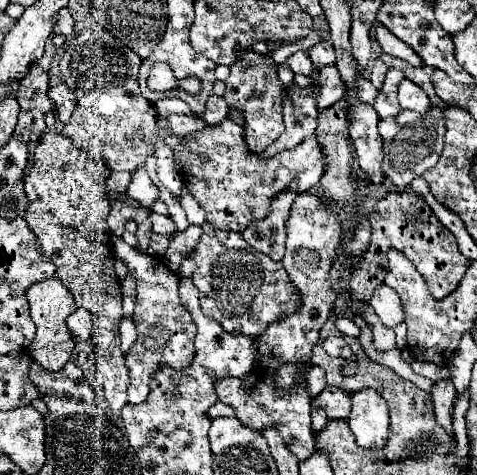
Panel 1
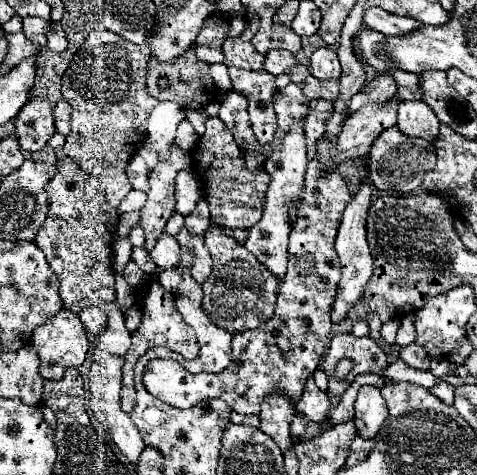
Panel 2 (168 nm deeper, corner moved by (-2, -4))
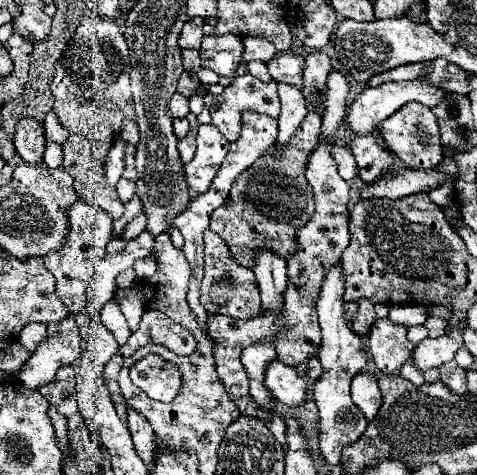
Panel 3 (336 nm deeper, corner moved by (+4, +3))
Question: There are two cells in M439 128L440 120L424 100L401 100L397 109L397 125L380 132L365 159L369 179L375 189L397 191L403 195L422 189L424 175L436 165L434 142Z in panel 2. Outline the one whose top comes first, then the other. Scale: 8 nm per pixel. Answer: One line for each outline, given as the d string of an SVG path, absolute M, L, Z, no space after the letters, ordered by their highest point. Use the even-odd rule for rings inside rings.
M401 100L395 126L403 135L435 142L439 135L440 120L424 100Z
M395 126L380 132L378 138L370 146L365 164L369 179L375 189L384 192L397 191L400 194L408 195L422 189L424 175L434 169L436 161L434 142L403 135Z

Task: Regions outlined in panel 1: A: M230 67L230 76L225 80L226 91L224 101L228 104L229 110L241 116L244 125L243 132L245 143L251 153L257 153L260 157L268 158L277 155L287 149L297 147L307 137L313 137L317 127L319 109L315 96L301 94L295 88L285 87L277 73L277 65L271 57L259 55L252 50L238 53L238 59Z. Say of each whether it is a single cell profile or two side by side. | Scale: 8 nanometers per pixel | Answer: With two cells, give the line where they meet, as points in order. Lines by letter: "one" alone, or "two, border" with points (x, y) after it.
A: two, border (286, 87), (282, 92), (284, 129), (276, 140), (258, 153)

